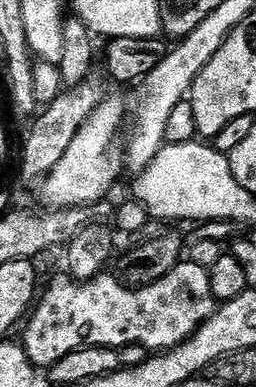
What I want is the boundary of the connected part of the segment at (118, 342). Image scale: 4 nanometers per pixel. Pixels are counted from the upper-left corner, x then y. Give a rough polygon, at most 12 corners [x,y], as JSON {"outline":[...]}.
{"outline":[[181,260],[129,288],[115,275],[43,290],[30,363],[70,351],[181,345],[215,315],[208,270]]}

